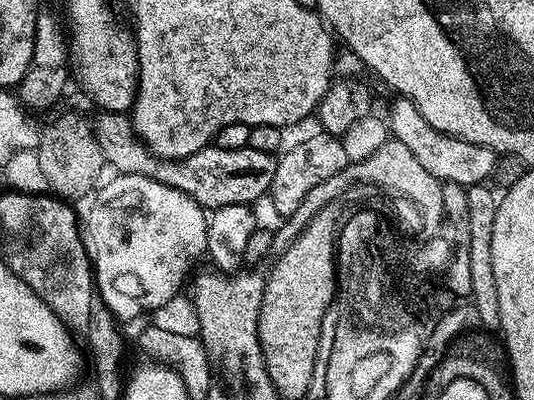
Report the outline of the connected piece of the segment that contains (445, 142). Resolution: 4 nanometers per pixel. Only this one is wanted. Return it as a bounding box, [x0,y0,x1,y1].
[390,97,498,187]

